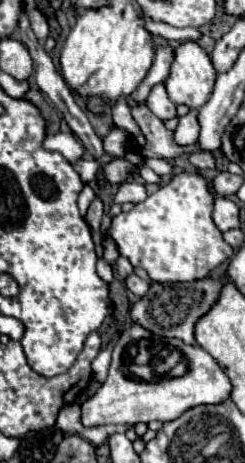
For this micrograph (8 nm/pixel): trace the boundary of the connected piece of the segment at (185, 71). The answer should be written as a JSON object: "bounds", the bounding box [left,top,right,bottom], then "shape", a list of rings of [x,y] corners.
{"bounds":[165,41,215,107],"shape":[[[195,41],[181,43],[173,53],[169,77],[165,81],[169,99],[187,107],[203,107],[215,85],[211,57]]]}

